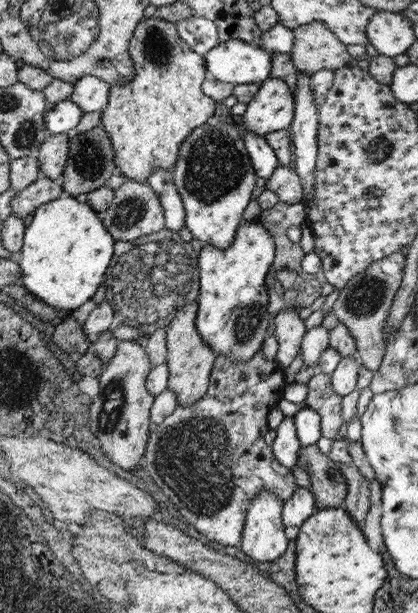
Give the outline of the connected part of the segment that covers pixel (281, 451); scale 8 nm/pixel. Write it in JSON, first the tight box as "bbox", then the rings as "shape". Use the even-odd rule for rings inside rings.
{"bbox":[270,415,301,472],"shape":[[[286,415],[274,431],[274,441],[270,446],[272,456],[288,472],[294,472],[294,465],[297,464],[297,455],[301,444],[295,433],[293,416]]]}

